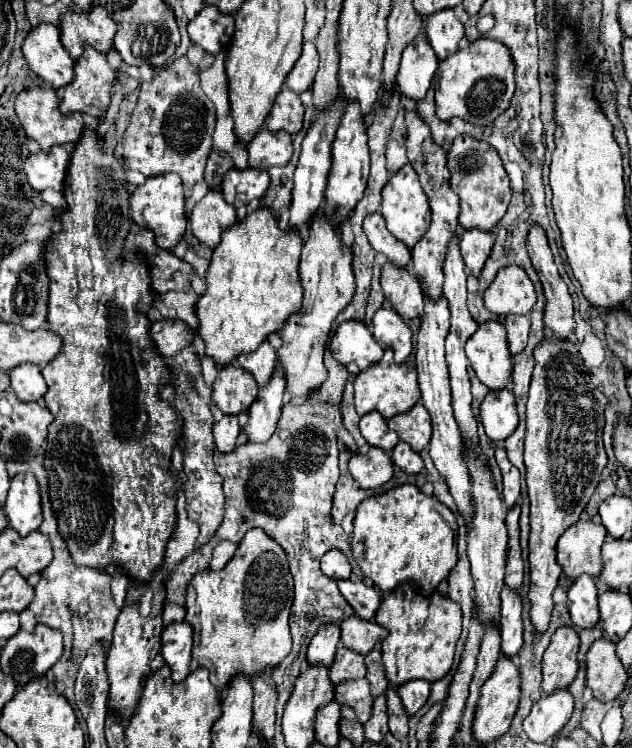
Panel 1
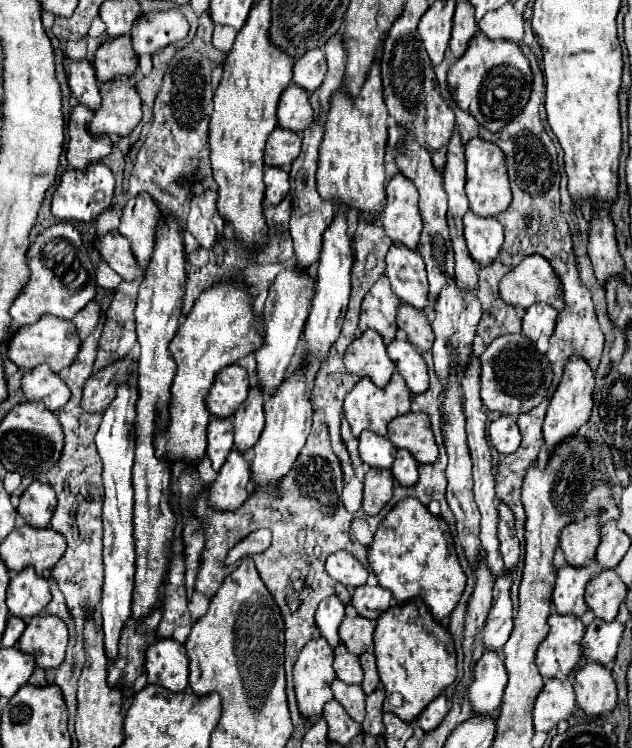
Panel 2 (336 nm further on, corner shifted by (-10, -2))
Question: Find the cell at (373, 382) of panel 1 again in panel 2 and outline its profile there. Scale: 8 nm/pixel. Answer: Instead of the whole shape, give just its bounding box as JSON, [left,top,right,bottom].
[343,372,411,436]

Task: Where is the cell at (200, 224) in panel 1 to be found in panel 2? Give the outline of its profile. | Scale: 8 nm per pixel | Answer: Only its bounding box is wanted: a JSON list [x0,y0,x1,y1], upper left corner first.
[185,190,225,248]

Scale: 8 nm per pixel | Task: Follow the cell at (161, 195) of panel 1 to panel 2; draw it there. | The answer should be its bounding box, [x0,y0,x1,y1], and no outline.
[117,192,161,268]

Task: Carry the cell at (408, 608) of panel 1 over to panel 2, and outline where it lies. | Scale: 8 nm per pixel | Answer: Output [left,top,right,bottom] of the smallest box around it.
[375,598,457,732]

